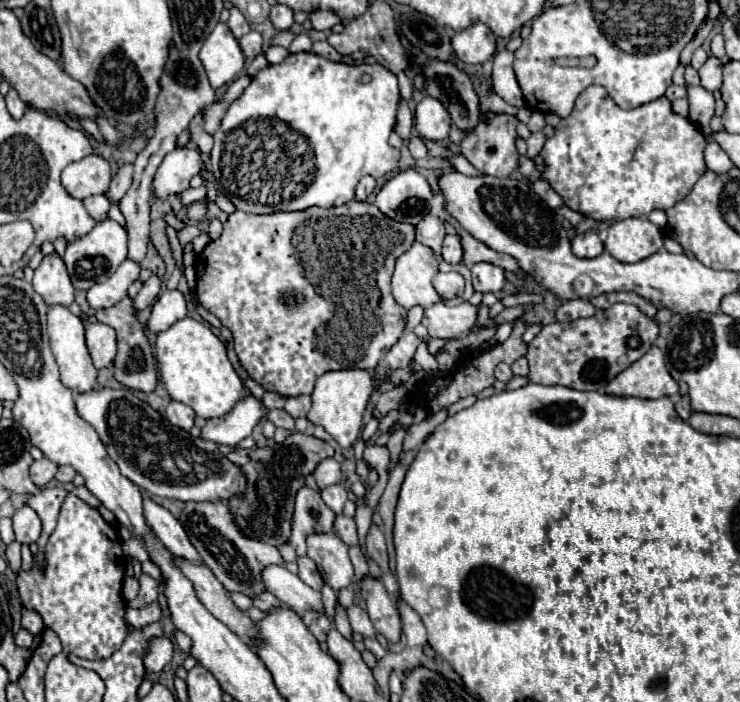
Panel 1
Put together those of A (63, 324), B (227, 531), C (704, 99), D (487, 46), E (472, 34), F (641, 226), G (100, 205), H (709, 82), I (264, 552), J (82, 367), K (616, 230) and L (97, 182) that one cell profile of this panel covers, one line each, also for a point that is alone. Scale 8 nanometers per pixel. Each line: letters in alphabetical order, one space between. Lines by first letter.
A J
B I
C
D E
F K
G
H
L

